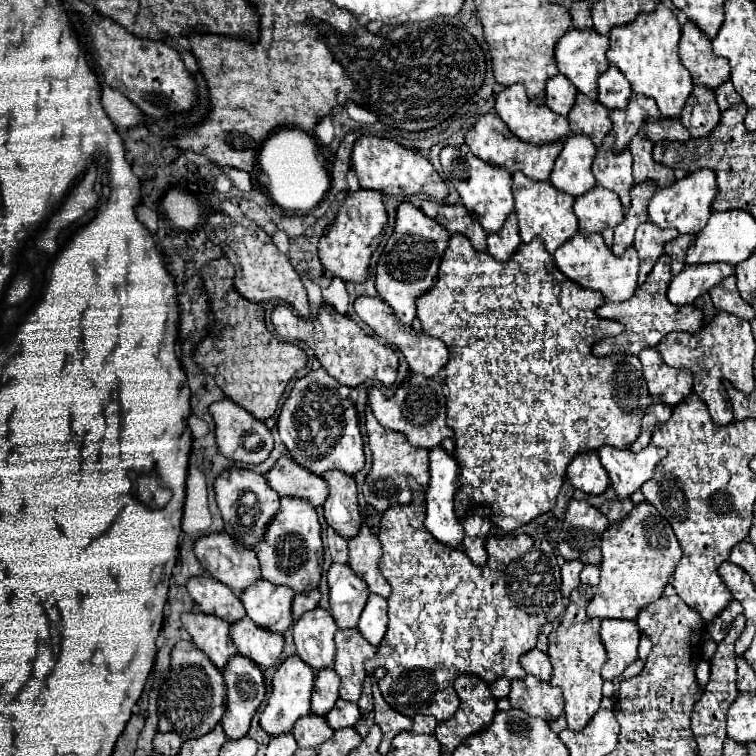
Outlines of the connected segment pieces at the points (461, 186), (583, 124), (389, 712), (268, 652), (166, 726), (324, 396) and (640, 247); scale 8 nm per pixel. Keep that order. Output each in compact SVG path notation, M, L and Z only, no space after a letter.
M452 146L444 148L440 154L440 162L442 162L446 180L450 180L454 184L454 188L458 190L458 194L462 198L462 204L470 210L470 214L474 214L474 218L478 218L478 222L482 224L482 228L488 234L498 232L504 226L508 214L514 212L512 176L502 168L482 162L466 148L452 148Z
M584 94L576 96L576 104L568 114L568 122L574 134L588 136L596 148L602 146L604 136L610 132L612 122L608 116L608 108L596 100L586 98Z
M374 684L372 686L372 694L374 694L374 718L376 718L376 724L380 726L384 738L382 738L382 744L378 748L380 754L388 754L390 750L390 744L392 744L392 738L404 730L410 730L412 728L412 718L406 718L402 714L398 714L394 708L390 708L382 694L380 694L380 688Z
M246 616L230 628L230 636L238 648L238 654L254 660L262 670L278 664L284 650L282 634L270 634L268 630L262 630Z
M178 642L172 648L170 672L158 694L158 732L176 732L182 740L200 738L216 728L226 706L226 686L218 668L192 642Z
M322 368L312 370L308 376L296 380L288 400L280 410L278 432L280 440L288 448L290 458L316 476L322 476L326 470L340 470L348 476L354 476L364 468L364 442L350 388L334 382L334 378L330 378Z
M652 222L638 226L634 250L638 252L638 258L640 258L640 272L638 272L638 284L640 286L644 284L646 276L650 274L656 260L662 256L664 244L674 240L676 236L678 236L678 230L658 230L658 226L654 226Z

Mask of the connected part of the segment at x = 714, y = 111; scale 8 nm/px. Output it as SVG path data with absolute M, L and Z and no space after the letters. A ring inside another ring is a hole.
M694 86L682 114L680 122L690 130L692 138L708 136L720 122L720 108L716 104L716 94L704 86Z

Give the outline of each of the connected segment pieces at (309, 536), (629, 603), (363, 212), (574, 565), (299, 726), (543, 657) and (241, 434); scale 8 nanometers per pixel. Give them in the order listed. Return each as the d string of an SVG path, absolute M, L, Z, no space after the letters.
M282 498L282 510L278 518L266 530L266 540L262 540L254 550L260 560L262 576L276 586L288 586L294 592L304 592L318 588L322 576L322 540L316 510L298 502L294 498Z
M642 502L634 506L626 520L606 530L602 536L602 564L600 564L600 584L588 606L590 618L620 618L636 620L638 612L650 602L658 600L670 582L674 568L682 558L680 544L670 528L670 524L650 506Z
M358 190L352 196L346 196L332 228L328 230L326 238L320 238L318 254L320 262L326 272L330 272L334 278L340 278L344 282L366 282L370 274L370 258L376 250L376 238L382 234L384 226L388 224L386 208L384 208L384 196L374 194L372 190Z
M564 562L564 566L562 566L562 594L564 594L564 598L568 598L570 592L580 586L580 570L582 570L582 562Z
M308 714L306 718L302 718L294 724L292 734L300 748L318 748L322 742L332 738L334 730L330 730L330 726L324 718Z
M534 648L534 650L526 652L520 658L520 664L526 670L526 674L532 674L532 676L540 678L542 682L550 682L550 678L552 678L552 664L550 664L548 654L544 654L538 648Z
M224 398L210 406L210 414L216 424L216 442L218 442L218 450L222 456L234 462L246 462L246 464L260 464L270 456L274 448L274 438L268 426L260 422L258 418L254 418L250 412L234 404L230 398Z

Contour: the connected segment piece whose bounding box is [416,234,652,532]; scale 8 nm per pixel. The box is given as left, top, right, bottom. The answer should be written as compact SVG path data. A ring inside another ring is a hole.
M452 234L450 238L450 246L440 262L440 272L436 278L436 284L422 294L416 300L418 306L418 320L422 324L422 332L442 340L448 346L450 352L450 360L446 364L446 386L448 386L448 426L456 432L454 442L456 442L456 460L460 466L460 480L462 486L456 494L456 516L462 520L470 508L476 506L488 506L490 508L490 520L500 526L506 532L512 532L520 526L530 524L534 518L538 518L540 514L546 514L550 510L554 510L556 506L556 498L558 492L564 484L564 476L566 476L566 466L574 460L574 456L582 454L582 452L592 452L598 450L606 444L624 450L628 448L640 434L640 422L646 414L646 408L652 404L650 402L650 394L646 390L646 382L642 376L642 364L636 356L626 356L626 354L612 354L606 358L596 358L592 354L592 346L606 338L606 336L618 336L624 332L624 326L620 322L614 320L604 320L596 316L596 308L604 304L602 294L594 294L594 290L582 290L578 284L570 282L556 266L554 266L554 258L546 252L546 248L542 246L542 242L538 238L534 238L534 242L530 244L522 244L518 248L518 252L512 256L510 262L496 262L494 258L490 258L488 252L478 254L472 246L468 238L462 238L462 234Z

